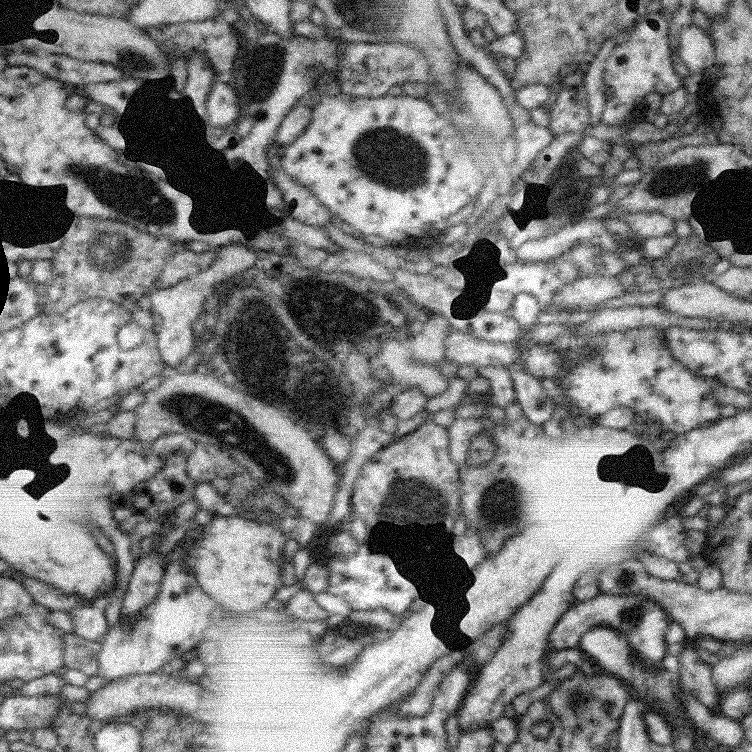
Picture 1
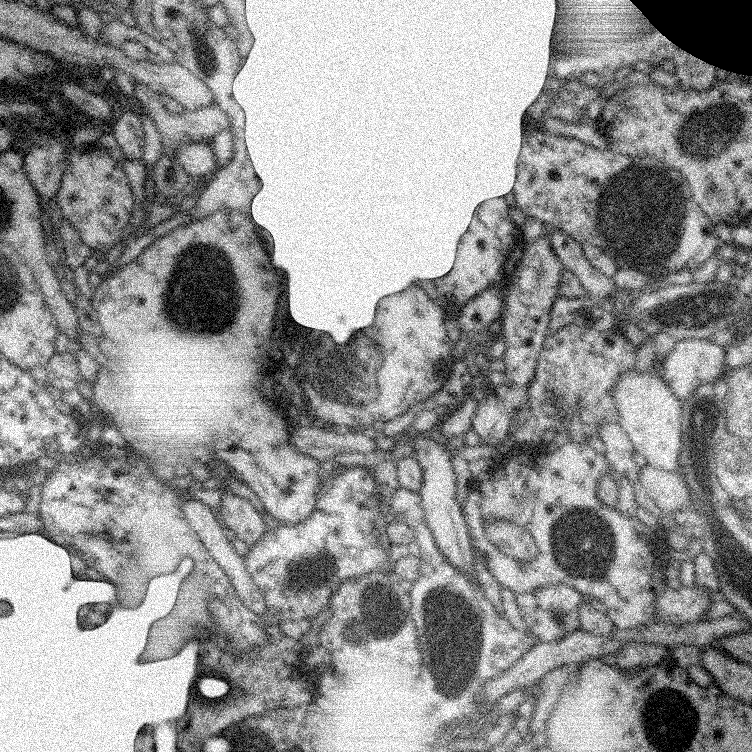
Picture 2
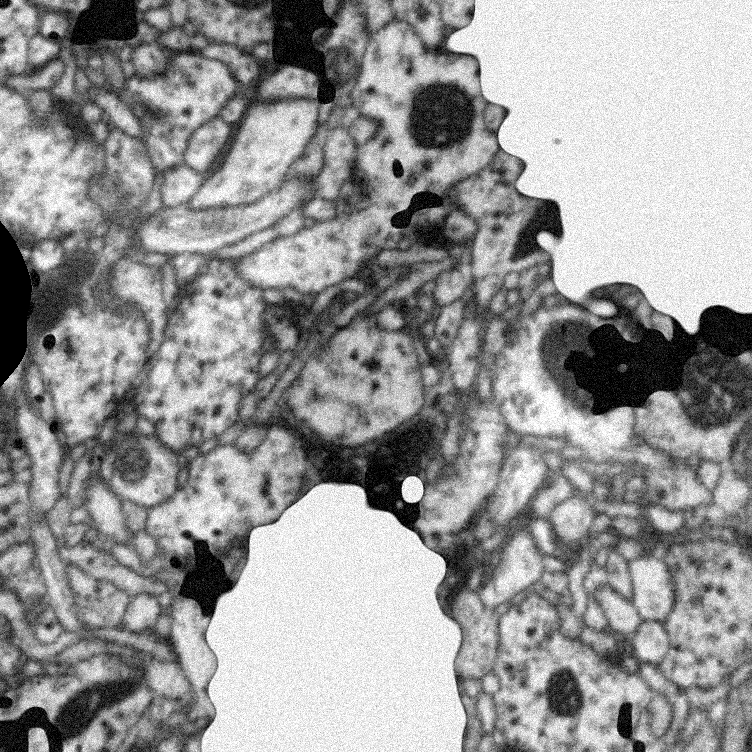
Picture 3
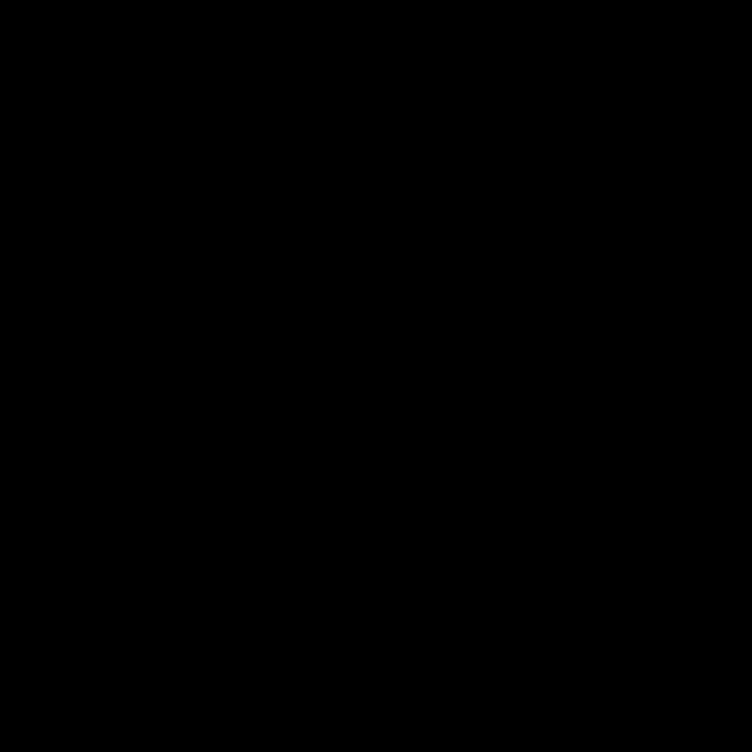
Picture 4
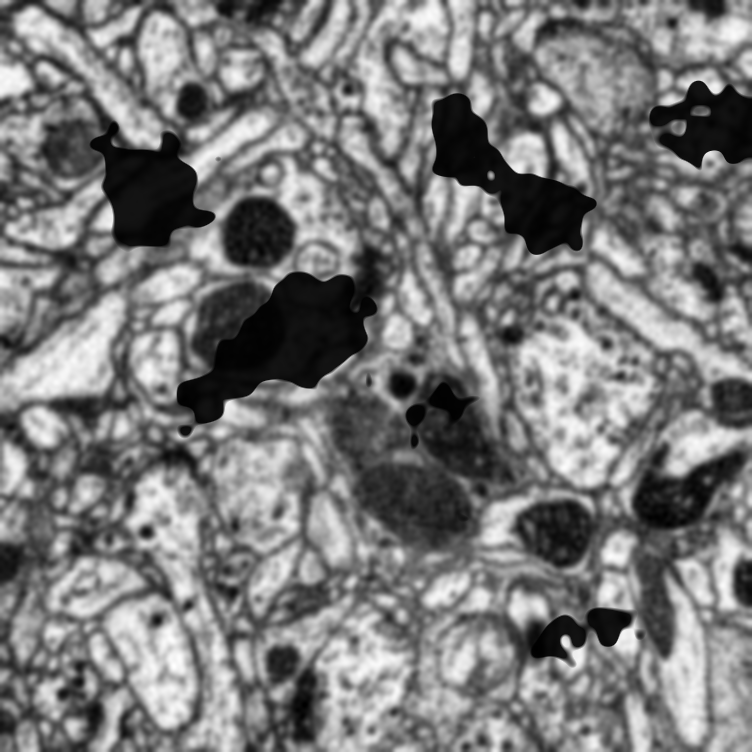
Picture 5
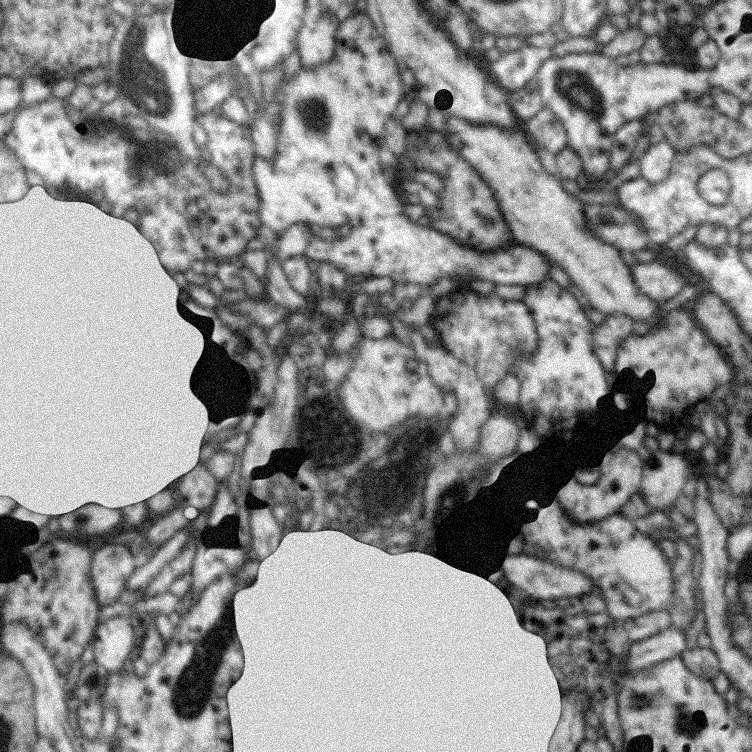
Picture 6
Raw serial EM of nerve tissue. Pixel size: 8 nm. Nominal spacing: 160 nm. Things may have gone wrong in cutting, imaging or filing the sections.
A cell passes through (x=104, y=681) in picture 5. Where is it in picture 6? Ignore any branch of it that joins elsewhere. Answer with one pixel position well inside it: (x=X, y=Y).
(x=640, y=629)

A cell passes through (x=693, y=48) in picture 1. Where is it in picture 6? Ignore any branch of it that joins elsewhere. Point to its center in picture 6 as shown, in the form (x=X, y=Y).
(x=3, y=95)

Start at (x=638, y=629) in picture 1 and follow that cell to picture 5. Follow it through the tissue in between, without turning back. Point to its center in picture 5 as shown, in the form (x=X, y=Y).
(x=52, y=229)

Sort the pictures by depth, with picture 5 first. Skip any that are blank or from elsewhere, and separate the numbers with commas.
5, 1, 6, 3, 2

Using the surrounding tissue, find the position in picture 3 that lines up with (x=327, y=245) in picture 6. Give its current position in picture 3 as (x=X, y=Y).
(x=424, y=245)

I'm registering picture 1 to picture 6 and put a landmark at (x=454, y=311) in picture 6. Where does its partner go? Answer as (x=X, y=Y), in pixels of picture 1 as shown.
(x=434, y=460)

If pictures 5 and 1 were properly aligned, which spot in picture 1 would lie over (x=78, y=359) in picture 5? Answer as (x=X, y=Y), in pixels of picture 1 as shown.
(x=366, y=673)

